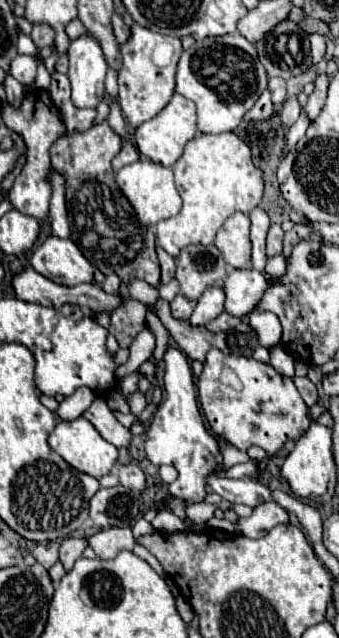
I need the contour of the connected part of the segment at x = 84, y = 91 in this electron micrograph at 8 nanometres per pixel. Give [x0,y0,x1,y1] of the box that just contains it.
[68,34,108,108]

